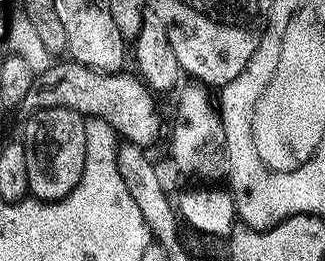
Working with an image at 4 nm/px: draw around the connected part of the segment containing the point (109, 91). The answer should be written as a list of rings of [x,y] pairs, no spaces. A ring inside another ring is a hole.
[[[60,59],[57,65],[35,74],[30,91],[26,93],[28,101],[24,105],[48,105],[51,109],[72,109],[85,116],[99,115],[124,135],[127,142],[148,147],[158,129],[158,117],[152,111],[153,94],[137,76],[130,77],[126,71],[118,73],[99,73],[88,69],[71,59]]]

